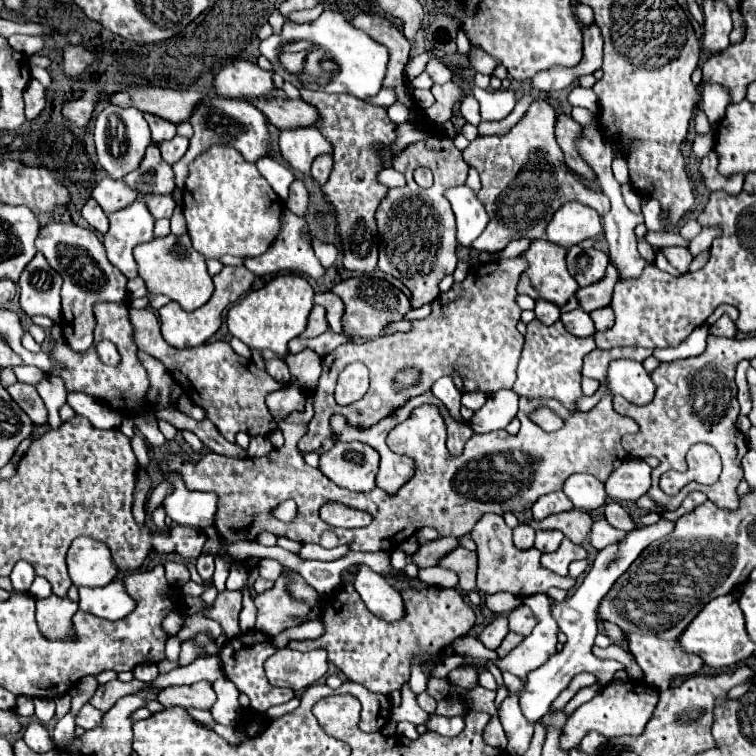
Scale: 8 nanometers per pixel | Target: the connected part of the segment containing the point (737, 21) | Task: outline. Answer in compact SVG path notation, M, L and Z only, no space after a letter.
M739 10L733 12L733 32L731 32L731 44L737 44L743 40L743 34L745 34L745 22L743 22L743 16Z

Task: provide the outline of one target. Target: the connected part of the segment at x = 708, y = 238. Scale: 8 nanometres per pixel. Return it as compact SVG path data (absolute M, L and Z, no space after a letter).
M719 226L703 228L703 230L701 230L693 240L691 240L689 252L691 252L693 256L697 256L699 252L709 250L709 248L711 248L711 244L713 244L713 240L715 240L715 238L719 238L719 236L721 236L721 228L719 228Z

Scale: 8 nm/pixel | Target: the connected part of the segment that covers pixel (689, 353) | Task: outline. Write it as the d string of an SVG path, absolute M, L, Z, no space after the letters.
M701 324L681 342L681 346L667 348L667 350L655 350L653 356L657 356L661 362L673 362L673 360L699 356L705 352L705 348L707 348L707 324Z

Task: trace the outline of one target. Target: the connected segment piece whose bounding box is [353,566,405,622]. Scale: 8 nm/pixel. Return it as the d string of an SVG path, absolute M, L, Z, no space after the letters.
M361 566L353 578L353 586L363 598L365 606L379 618L387 622L397 622L405 616L405 606L401 594L369 566Z

